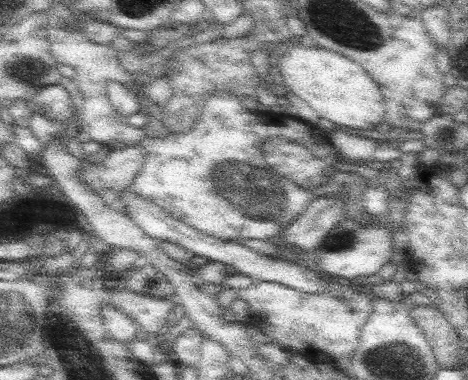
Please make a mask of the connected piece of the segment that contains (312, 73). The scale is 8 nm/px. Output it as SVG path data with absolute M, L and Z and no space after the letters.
M300 43L280 57L276 71L278 81L306 100L322 118L334 122L337 128L373 130L385 120L384 98L379 84L361 64L343 54Z

